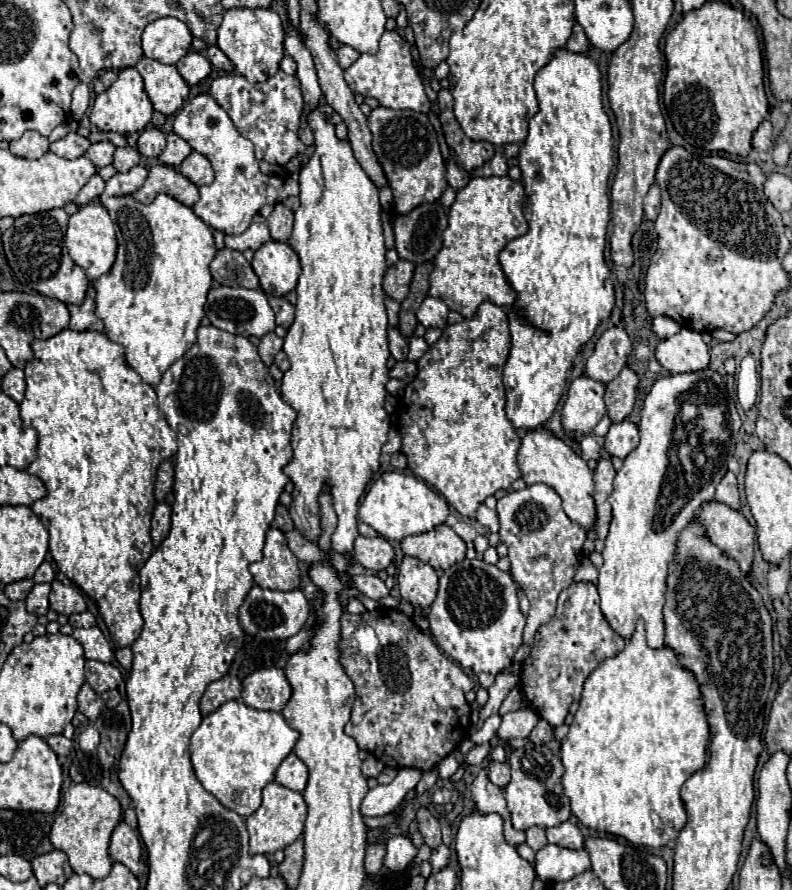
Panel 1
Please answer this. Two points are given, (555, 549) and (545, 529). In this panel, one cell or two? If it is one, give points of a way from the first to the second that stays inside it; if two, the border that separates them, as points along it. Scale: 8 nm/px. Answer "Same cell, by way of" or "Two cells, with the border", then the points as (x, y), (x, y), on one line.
Same cell, by way of (548, 539)

